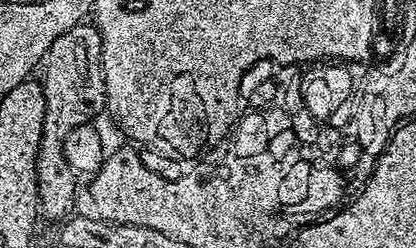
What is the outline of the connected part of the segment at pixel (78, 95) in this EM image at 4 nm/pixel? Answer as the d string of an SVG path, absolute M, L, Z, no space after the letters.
M79 24L68 28L64 36L56 36L56 40L52 40L48 52L42 57L40 74L43 74L40 81L44 88L44 124L36 160L38 208L43 219L57 223L73 211L70 209L74 206L74 193L78 190L74 183L76 173L62 152L62 141L68 136L68 132L86 123L93 123L94 117L98 113L101 115L106 109L102 41L98 27L93 24Z

